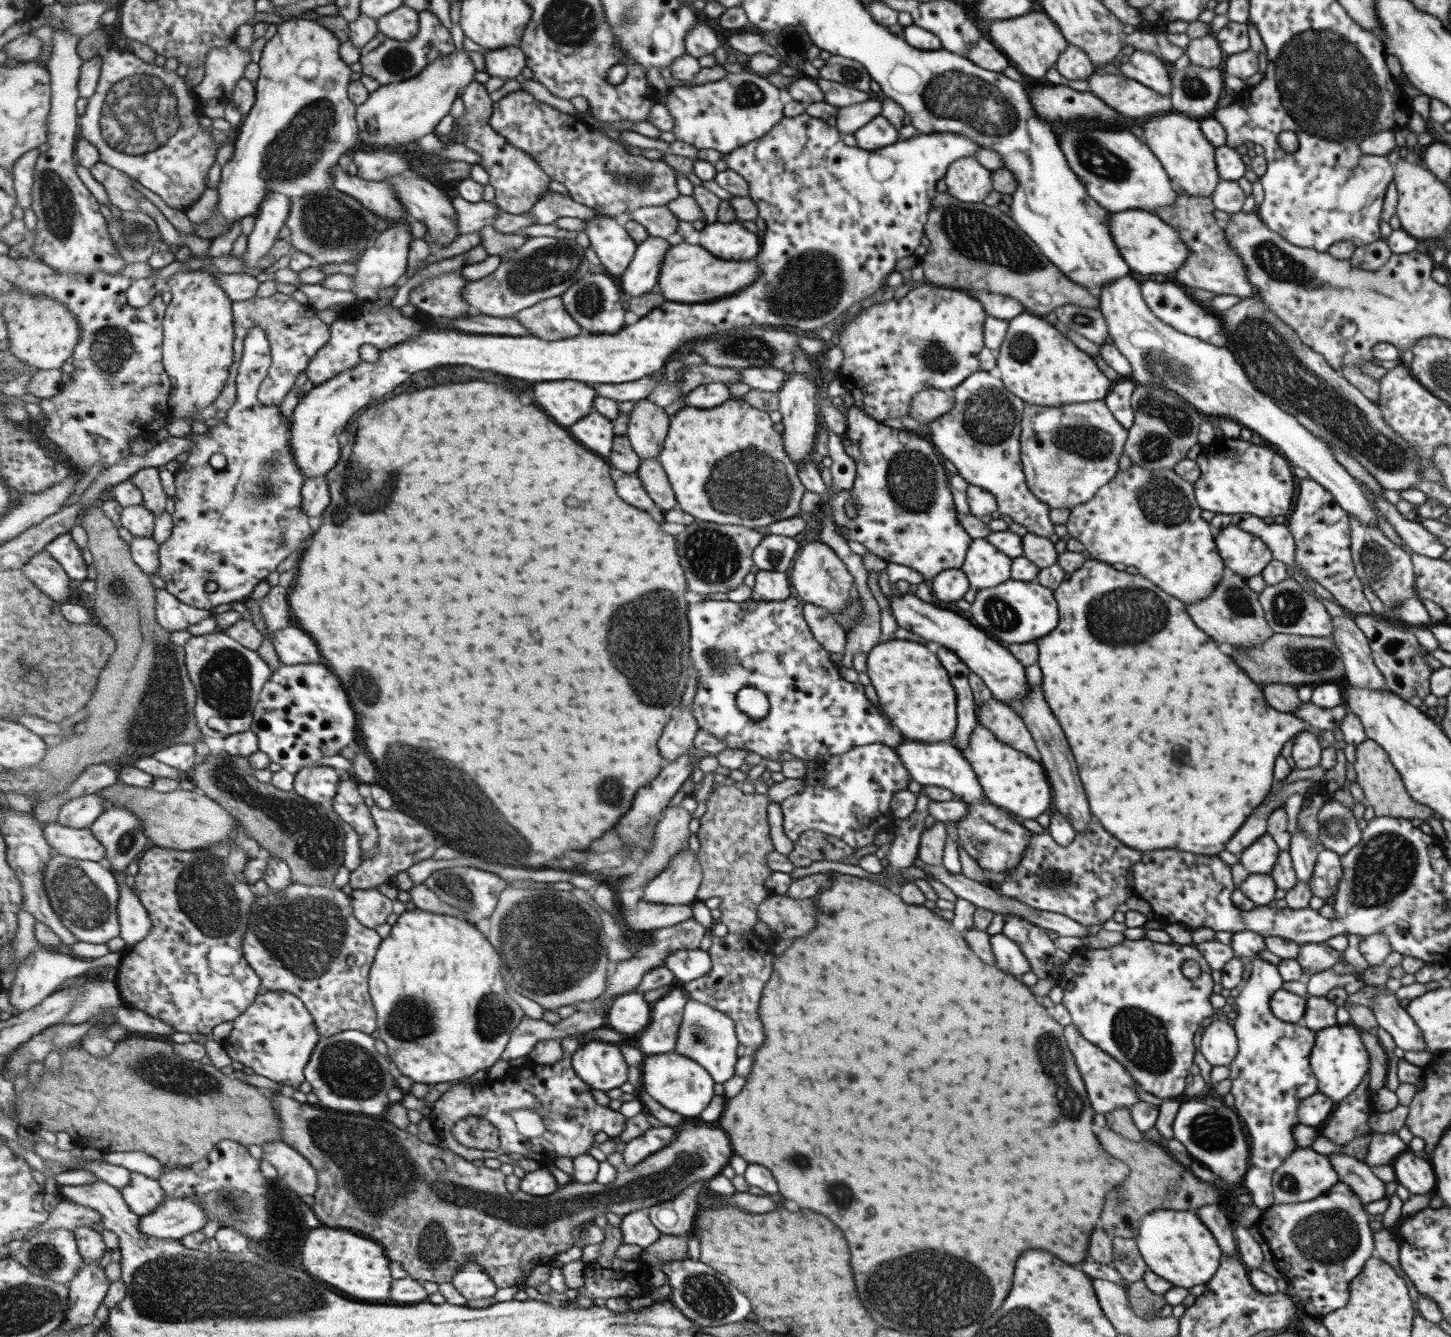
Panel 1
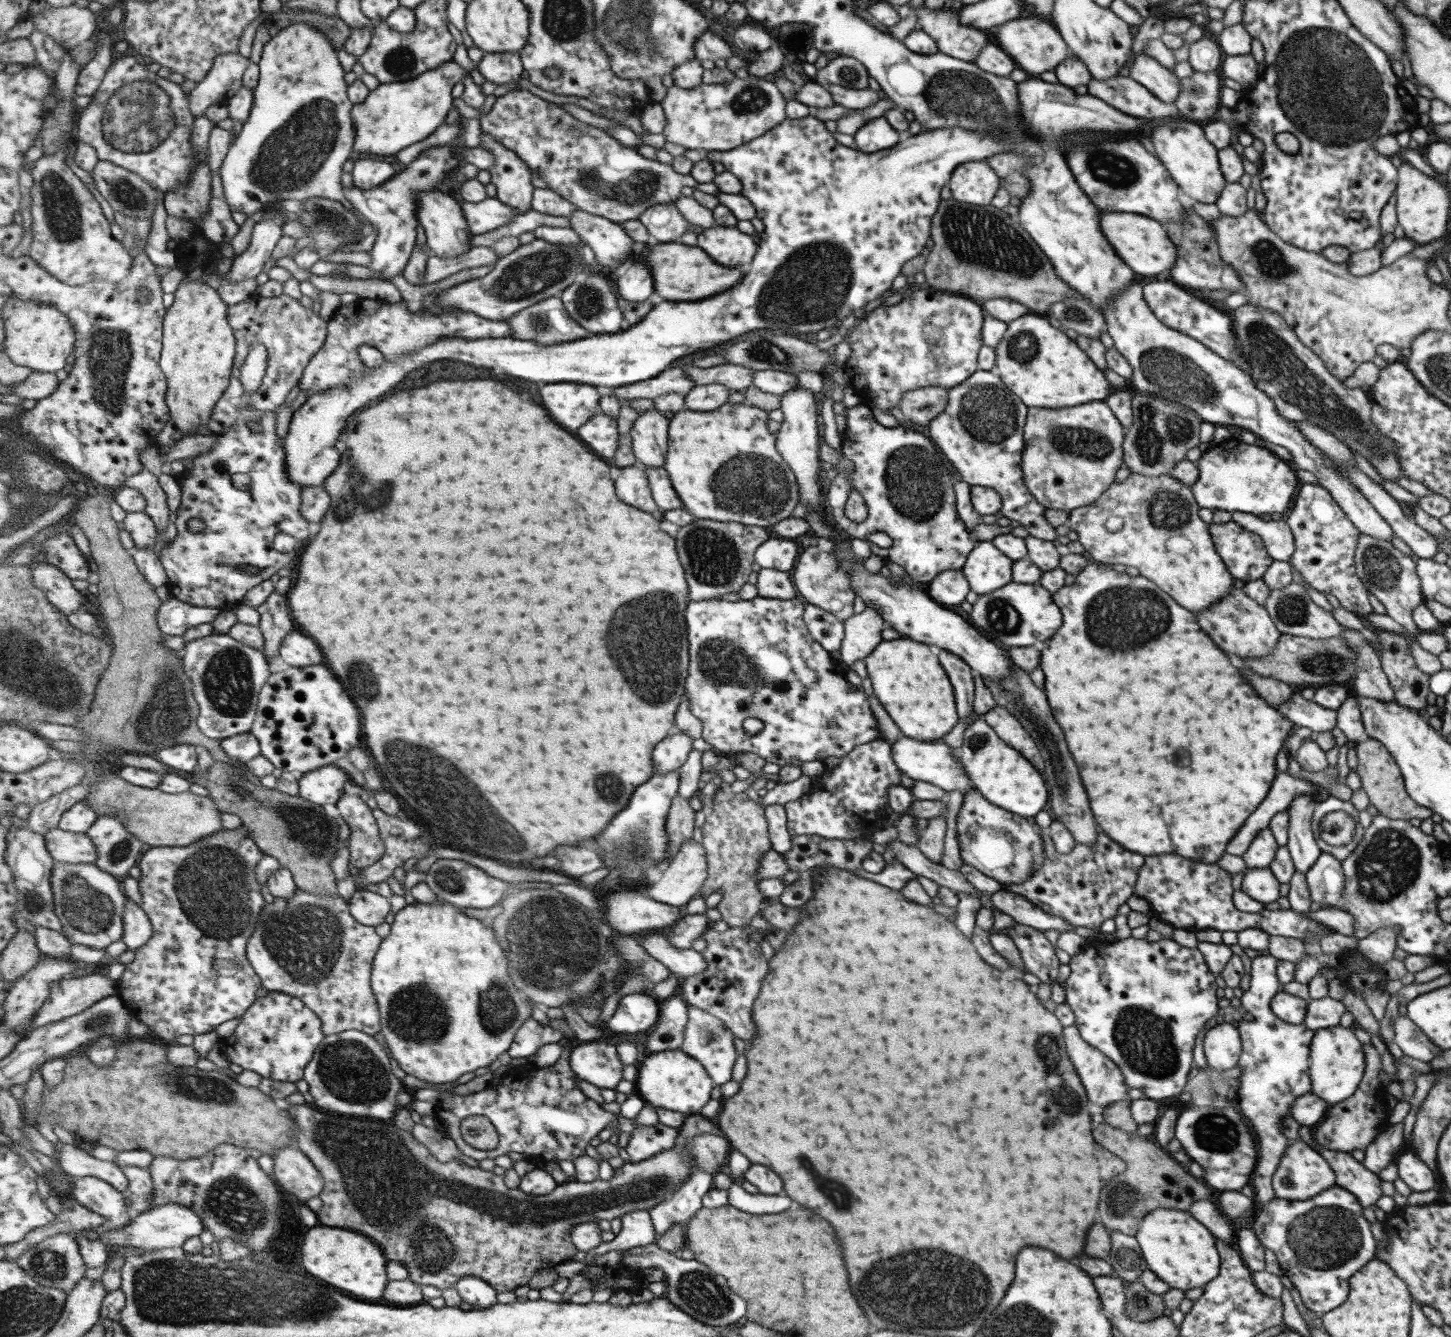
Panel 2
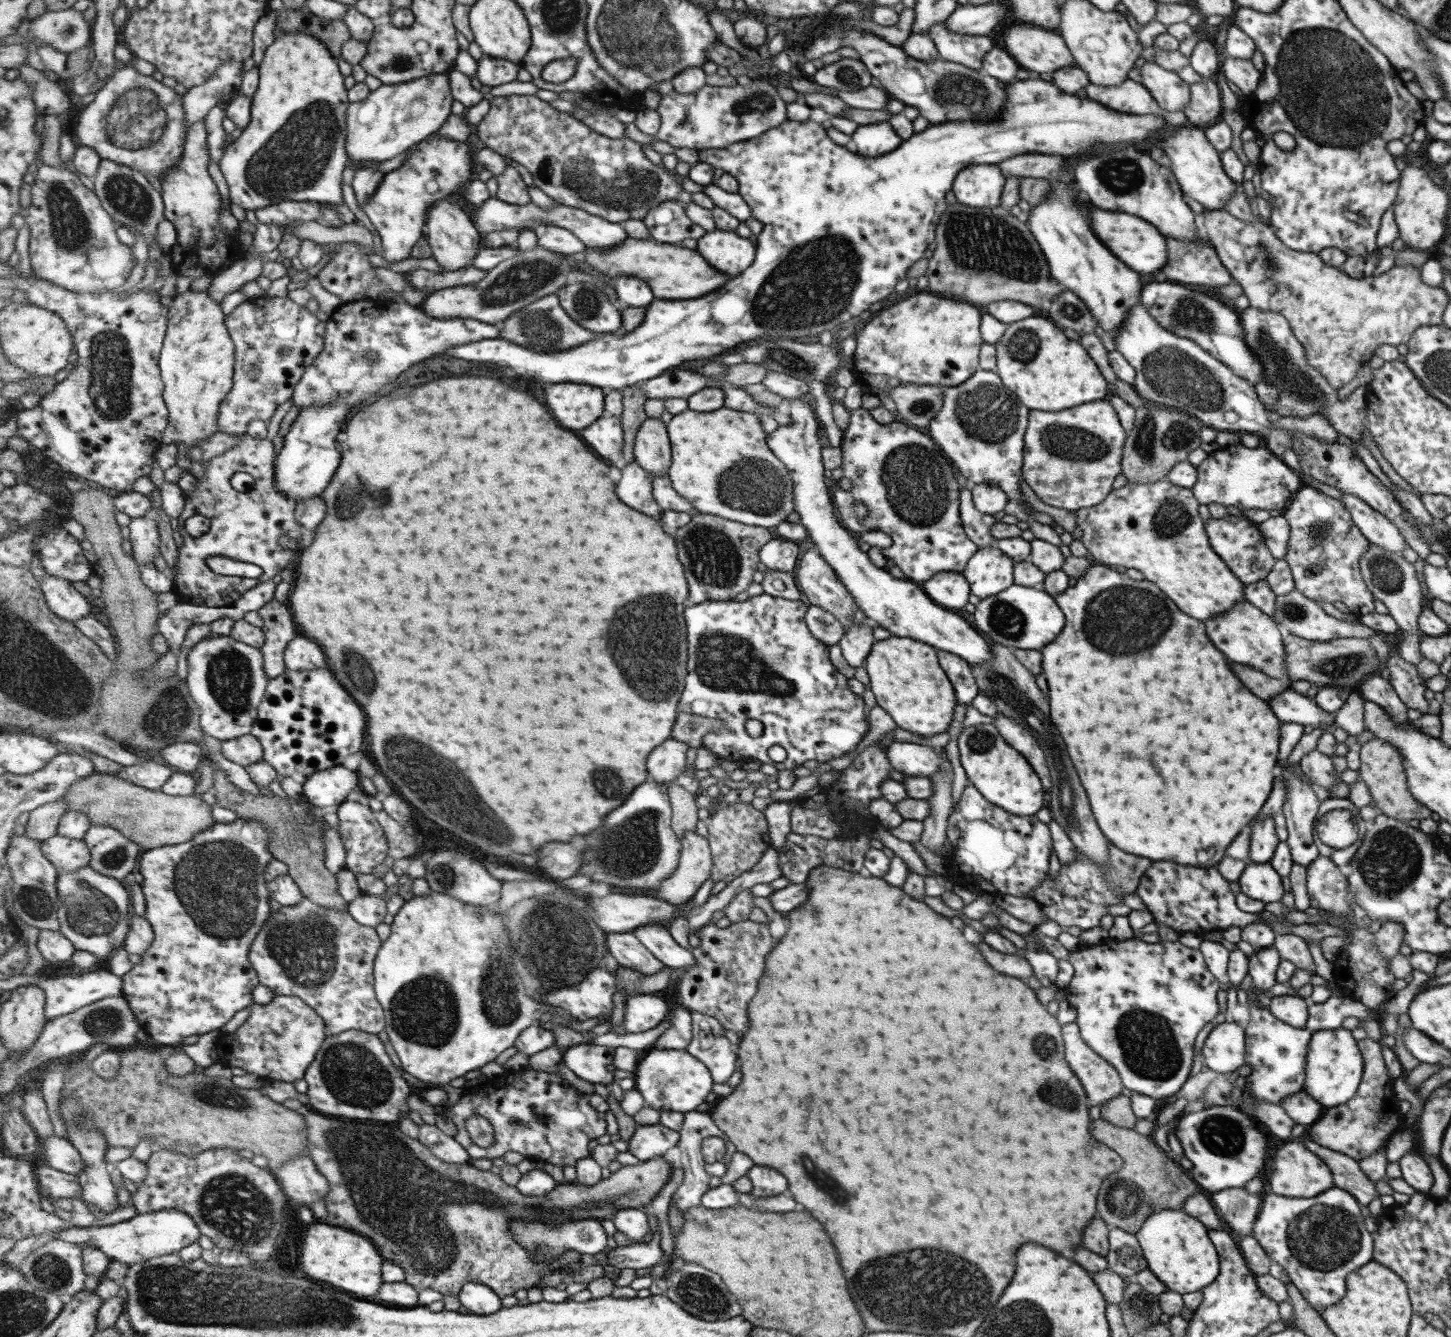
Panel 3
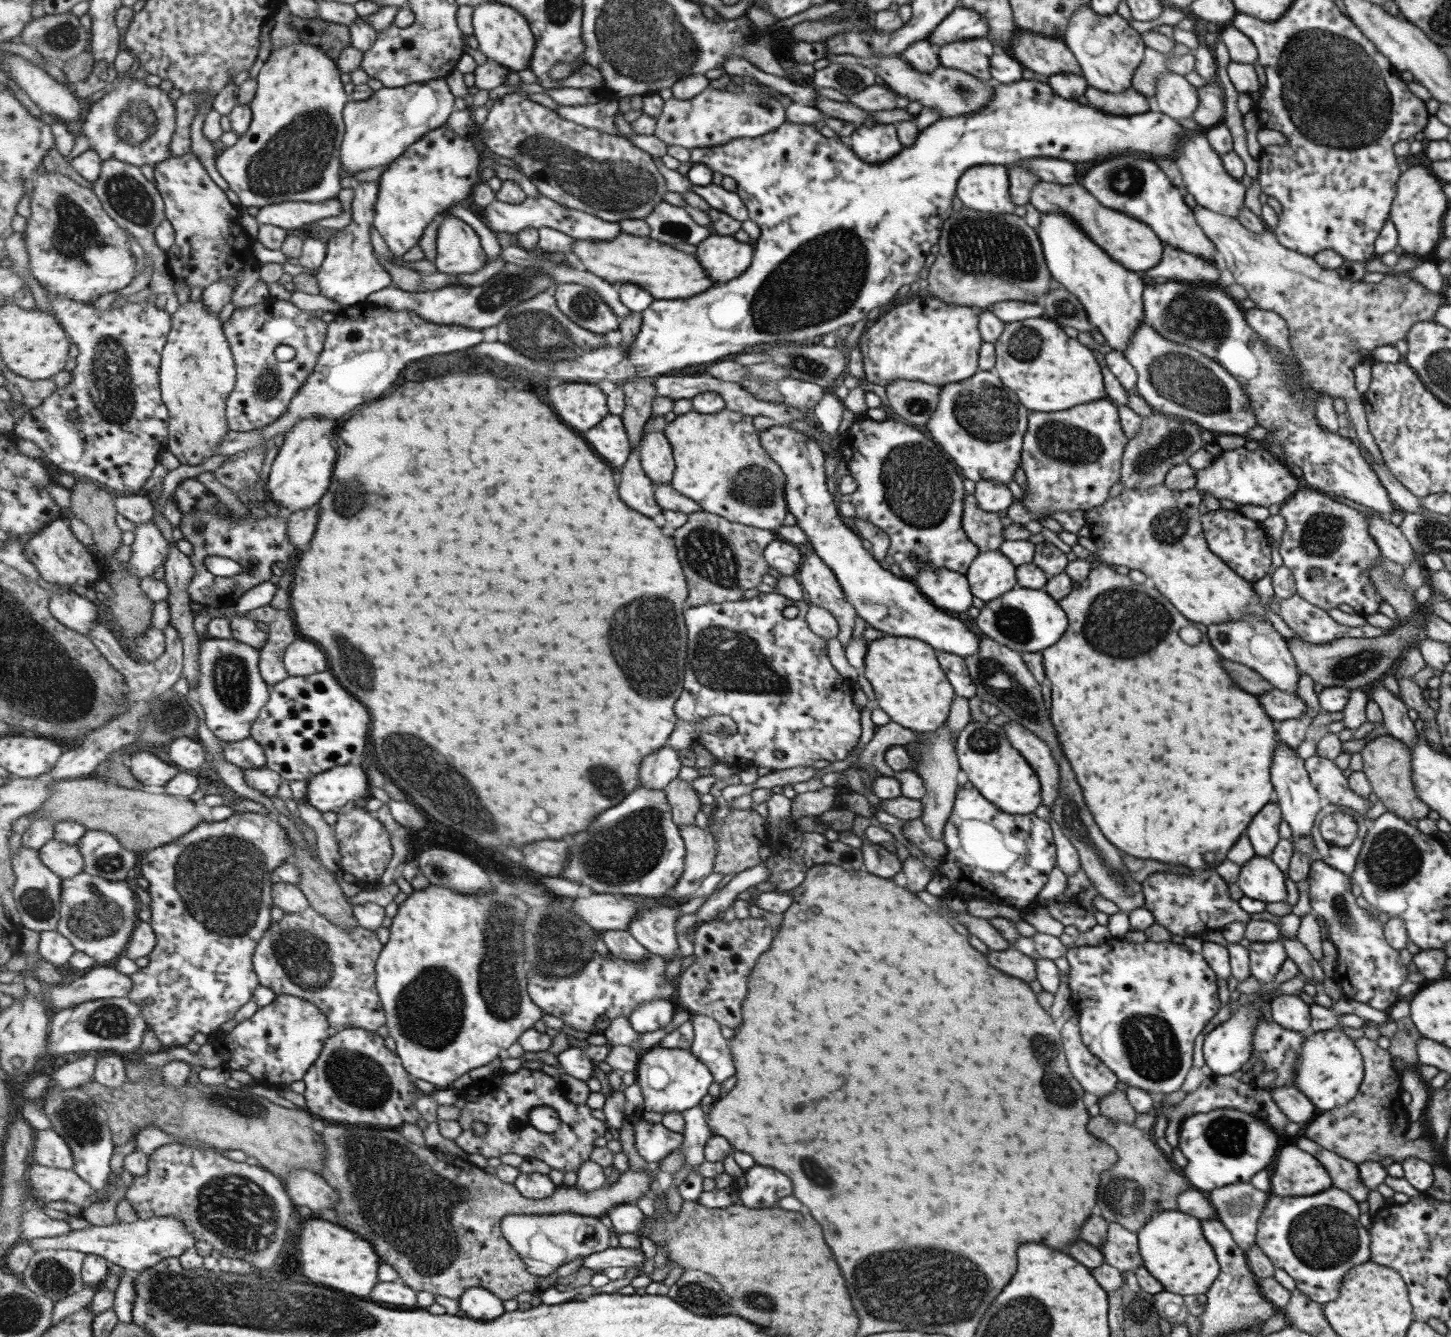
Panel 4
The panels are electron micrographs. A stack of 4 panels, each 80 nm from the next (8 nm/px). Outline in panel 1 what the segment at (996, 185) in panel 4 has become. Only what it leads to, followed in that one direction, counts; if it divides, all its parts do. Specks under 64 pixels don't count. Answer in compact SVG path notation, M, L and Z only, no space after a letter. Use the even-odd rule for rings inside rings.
M963 157L951 163L947 167L947 171L943 173L943 179L947 190L945 193L961 202L981 203L987 197L987 193L991 192L991 171L986 170L973 157Z

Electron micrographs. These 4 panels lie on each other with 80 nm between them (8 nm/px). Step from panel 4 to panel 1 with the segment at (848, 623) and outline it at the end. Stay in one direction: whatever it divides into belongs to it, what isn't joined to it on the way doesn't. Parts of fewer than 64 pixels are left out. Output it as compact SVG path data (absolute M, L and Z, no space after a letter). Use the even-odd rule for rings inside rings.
M810 541L799 548L799 554L791 568L792 594L804 603L814 604L831 612L840 612L846 607L850 593L854 591L854 578L842 560L821 541Z

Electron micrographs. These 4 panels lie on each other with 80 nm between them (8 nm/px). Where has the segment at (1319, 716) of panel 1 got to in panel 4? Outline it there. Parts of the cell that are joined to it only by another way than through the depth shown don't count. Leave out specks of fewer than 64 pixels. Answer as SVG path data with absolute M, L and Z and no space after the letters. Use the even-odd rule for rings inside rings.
M1276 689L1261 694L1257 701L1274 722L1299 718L1306 711L1306 705L1299 697Z

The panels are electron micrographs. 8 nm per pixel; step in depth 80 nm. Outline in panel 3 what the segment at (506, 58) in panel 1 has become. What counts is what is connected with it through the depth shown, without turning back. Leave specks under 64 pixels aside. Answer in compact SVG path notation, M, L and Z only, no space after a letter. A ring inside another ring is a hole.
M483 55L478 60L476 76L485 86L501 86L501 84L507 84L507 82L517 80L517 74L519 74L521 67L523 68L521 62Z

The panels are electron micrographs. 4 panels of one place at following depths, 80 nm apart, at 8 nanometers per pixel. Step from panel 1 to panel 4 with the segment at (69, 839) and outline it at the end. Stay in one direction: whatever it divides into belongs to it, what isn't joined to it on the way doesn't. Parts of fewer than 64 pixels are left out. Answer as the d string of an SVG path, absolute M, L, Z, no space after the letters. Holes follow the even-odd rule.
M53 838L39 851L41 860L62 879L84 874L86 859L77 844Z

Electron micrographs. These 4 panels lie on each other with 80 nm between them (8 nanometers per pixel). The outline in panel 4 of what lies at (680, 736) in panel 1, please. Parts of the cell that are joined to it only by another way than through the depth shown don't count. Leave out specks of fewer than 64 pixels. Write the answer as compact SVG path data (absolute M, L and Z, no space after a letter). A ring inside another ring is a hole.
M668 743L655 754L647 756L647 760L643 760L640 786L664 790L670 782L680 776L682 770L679 752Z

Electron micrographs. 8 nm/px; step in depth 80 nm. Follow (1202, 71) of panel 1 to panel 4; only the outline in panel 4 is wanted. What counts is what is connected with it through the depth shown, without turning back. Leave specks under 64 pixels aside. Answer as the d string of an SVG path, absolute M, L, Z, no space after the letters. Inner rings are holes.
M1207 84L1196 89L1198 103L1191 120L1202 128L1213 127L1224 117L1224 93L1217 84Z

